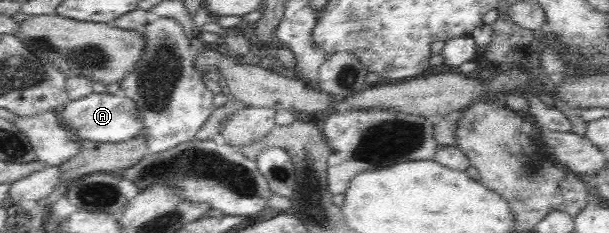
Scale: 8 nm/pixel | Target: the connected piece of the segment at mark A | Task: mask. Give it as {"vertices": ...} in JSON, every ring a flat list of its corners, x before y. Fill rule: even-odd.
{"vertices":[[112,89,107,93,89,93,82,99,69,101,59,113,59,121,69,132,74,132,78,141,92,143,122,143,138,137,142,132,142,122,138,118,136,104]]}

